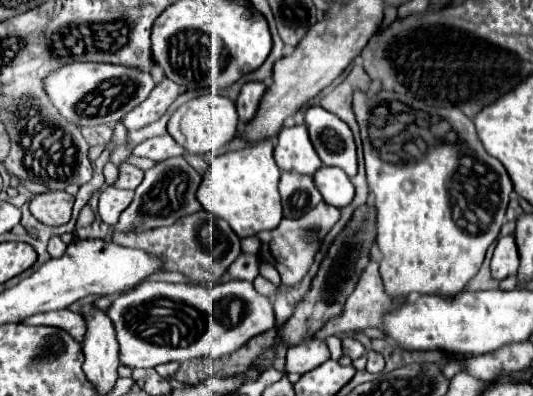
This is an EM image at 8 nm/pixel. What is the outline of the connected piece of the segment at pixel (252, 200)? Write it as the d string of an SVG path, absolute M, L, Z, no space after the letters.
M265 140L213 158L197 190L197 198L207 212L227 220L239 238L255 236L263 230L273 230L283 218L281 196L277 190L279 174L281 170L273 160L273 144Z

